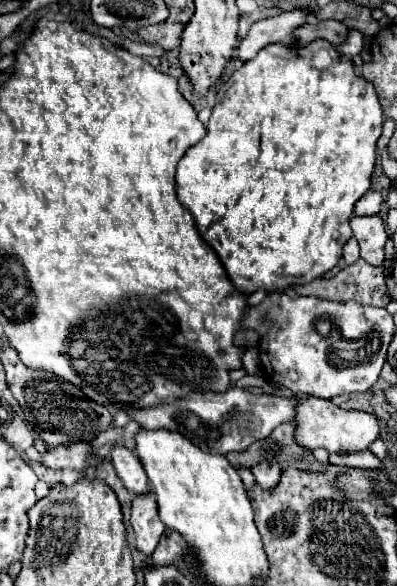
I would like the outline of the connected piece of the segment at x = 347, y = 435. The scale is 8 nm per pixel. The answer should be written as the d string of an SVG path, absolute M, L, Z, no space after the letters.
M302 396L302 400L298 400L294 416L294 440L308 450L316 450L322 446L330 454L338 454L340 450L348 450L350 454L354 454L358 450L368 448L368 444L374 442L378 434L378 420L372 414L348 412L332 404L330 400L318 400L316 396Z

